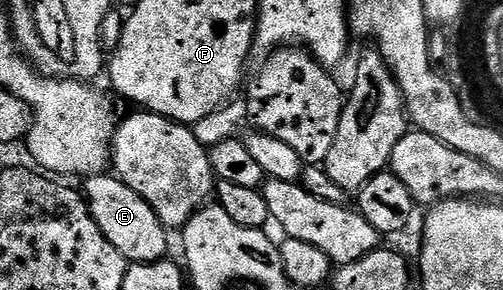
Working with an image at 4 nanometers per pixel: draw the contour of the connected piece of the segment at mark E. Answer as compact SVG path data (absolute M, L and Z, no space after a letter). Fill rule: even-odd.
M104 173L88 178L83 188L90 203L90 213L103 235L125 257L126 262L159 261L166 256L169 241L167 230L155 215L154 209L116 176Z

